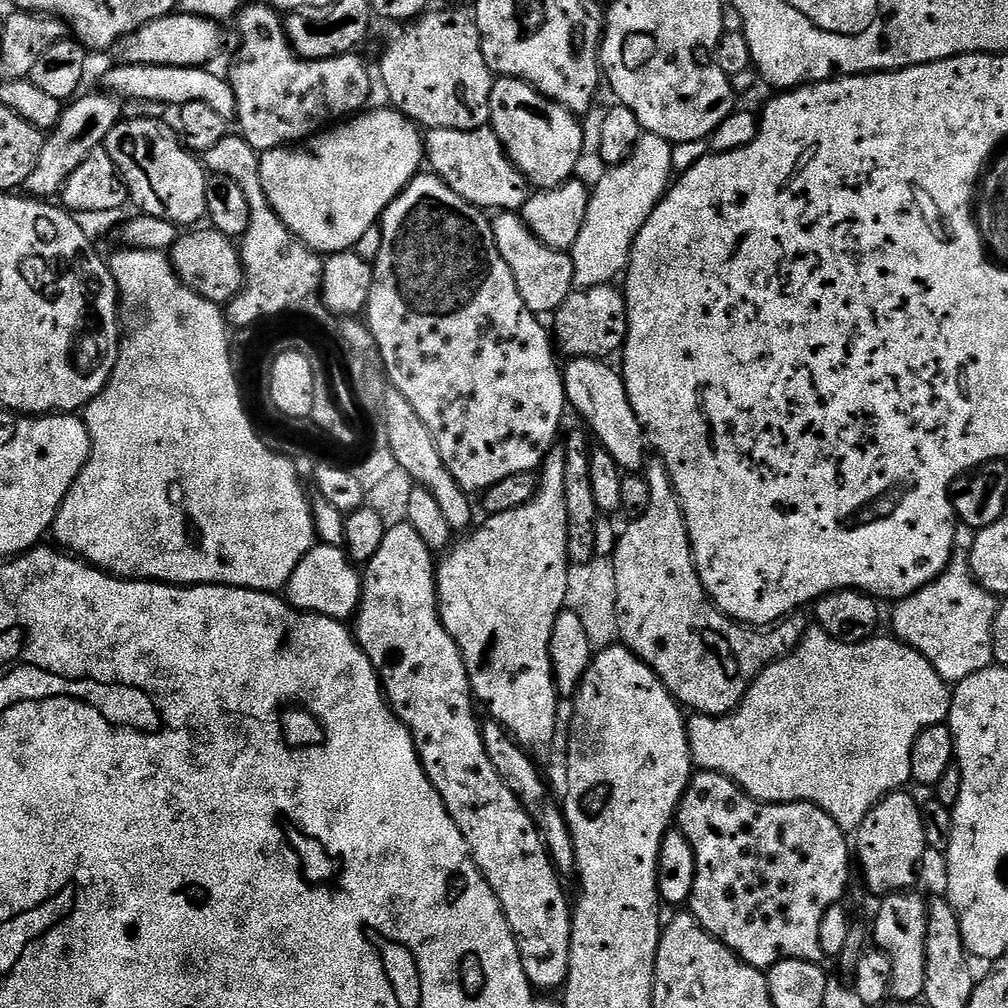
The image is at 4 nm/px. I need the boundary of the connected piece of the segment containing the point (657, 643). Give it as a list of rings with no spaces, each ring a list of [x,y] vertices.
[[[649,459],[646,479],[652,488],[648,508],[633,519],[636,521],[625,532],[623,529],[611,557],[618,584],[619,639],[623,647],[629,648],[641,662],[651,666],[677,704],[685,709],[693,708],[693,713],[702,716],[725,716],[727,712],[733,712],[740,707],[742,698],[748,693],[748,687],[755,682],[762,669],[779,660],[781,656],[791,653],[799,645],[804,638],[805,629],[796,628],[792,618],[785,619],[775,630],[764,631],[738,624],[725,616],[713,604],[712,597],[700,580],[696,560],[692,557],[692,543],[684,521],[684,509],[663,460]]]

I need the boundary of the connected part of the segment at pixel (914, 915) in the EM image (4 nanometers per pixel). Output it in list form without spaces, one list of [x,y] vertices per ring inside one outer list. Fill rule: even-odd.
[[[919,891],[893,892],[879,901],[876,921],[870,928],[870,936],[876,939],[875,947],[886,953],[892,967],[891,999],[920,1000],[926,986],[926,936],[928,903],[919,896]]]

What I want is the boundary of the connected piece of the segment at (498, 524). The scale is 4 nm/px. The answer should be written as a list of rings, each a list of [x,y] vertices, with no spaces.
[[[553,448],[544,459],[542,468],[552,477],[541,483],[529,504],[506,510],[497,516],[488,516],[485,528],[477,527],[469,531],[447,549],[443,557],[445,560],[439,561],[436,570],[440,621],[462,654],[475,699],[488,707],[492,715],[489,717],[508,729],[512,739],[525,750],[544,748],[555,738],[556,715],[562,703],[556,690],[556,680],[552,676],[550,638],[558,614],[566,608],[564,599],[570,567],[564,448]]]

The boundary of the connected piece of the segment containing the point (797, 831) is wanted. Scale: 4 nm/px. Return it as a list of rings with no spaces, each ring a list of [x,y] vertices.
[[[700,770],[693,775],[687,791],[684,792],[684,798],[679,808],[676,809],[675,823],[678,825],[678,831],[686,834],[686,838],[694,846],[696,874],[690,911],[704,931],[718,938],[718,942],[722,942],[734,955],[745,960],[752,968],[767,970],[783,960],[808,960],[811,964],[820,964],[825,959],[822,946],[818,942],[818,926],[822,926],[822,918],[826,910],[837,907],[843,901],[840,899],[843,898],[844,891],[848,888],[848,871],[851,868],[853,871],[854,868],[853,861],[850,859],[849,837],[844,829],[838,826],[838,822],[830,818],[830,814],[822,811],[817,804],[765,804],[749,796],[730,777],[717,772]]]

